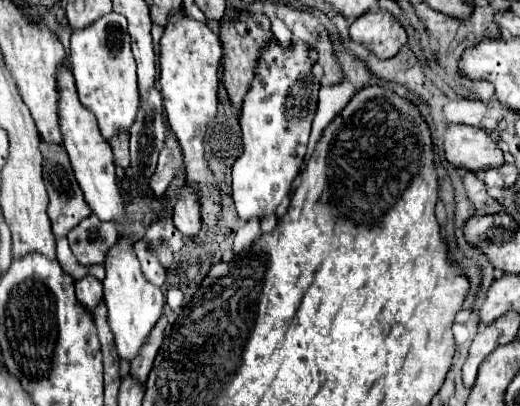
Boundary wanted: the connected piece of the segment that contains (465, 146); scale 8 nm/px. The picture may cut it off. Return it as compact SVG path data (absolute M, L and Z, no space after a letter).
M449 124L443 138L443 150L449 164L469 172L497 168L503 164L503 154L495 140L473 126Z

